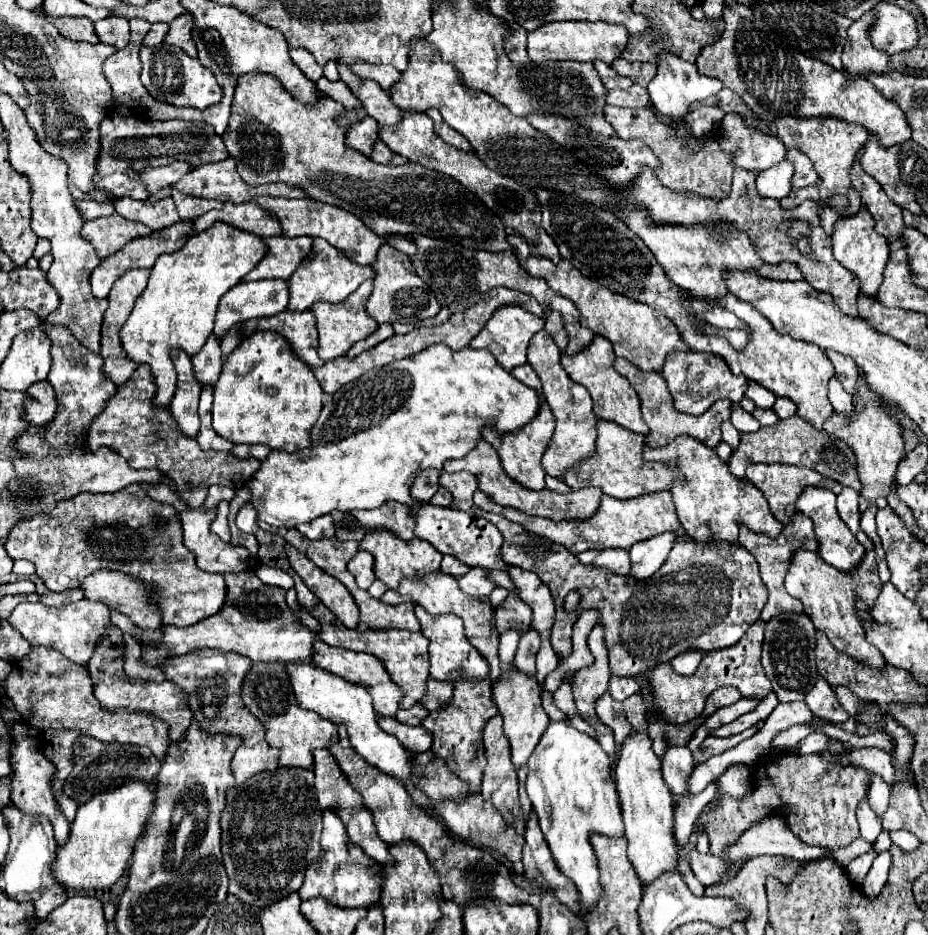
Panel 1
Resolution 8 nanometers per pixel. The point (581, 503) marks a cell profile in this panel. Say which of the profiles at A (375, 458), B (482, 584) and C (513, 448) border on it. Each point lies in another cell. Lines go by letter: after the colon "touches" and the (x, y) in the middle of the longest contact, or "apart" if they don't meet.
A: touches (462, 456)
B: apart
C: touches (506, 472)

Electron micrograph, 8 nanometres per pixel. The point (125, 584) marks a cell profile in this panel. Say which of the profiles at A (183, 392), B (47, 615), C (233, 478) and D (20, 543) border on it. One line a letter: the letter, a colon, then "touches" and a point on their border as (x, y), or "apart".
A: apart
B: touches (98, 601)
C: apart
D: touches (116, 570)

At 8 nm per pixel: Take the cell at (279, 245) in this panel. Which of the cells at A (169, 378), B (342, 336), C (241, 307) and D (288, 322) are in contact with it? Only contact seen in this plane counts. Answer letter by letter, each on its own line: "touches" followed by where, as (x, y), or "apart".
A: touches (260, 260)
B: apart
C: touches (264, 279)
D: apart

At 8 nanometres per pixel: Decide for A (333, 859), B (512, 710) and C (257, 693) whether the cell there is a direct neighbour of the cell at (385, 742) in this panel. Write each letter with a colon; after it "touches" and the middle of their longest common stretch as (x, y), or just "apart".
A: apart
B: apart
C: touches (298, 702)

